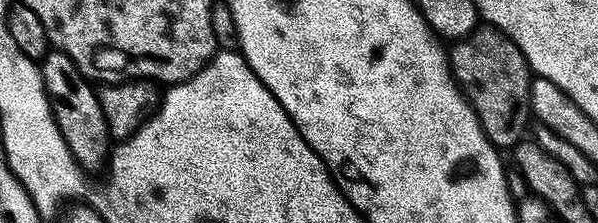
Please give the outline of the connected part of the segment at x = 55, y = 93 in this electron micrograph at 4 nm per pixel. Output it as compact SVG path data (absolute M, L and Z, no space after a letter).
M57 49L47 51L40 61L40 66L44 89L50 99L54 120L68 149L74 154L81 168L98 167L101 163L103 166L111 150L112 140L104 121L104 113L100 109L95 84L82 74L76 61L72 61L72 57L68 57L63 51Z

